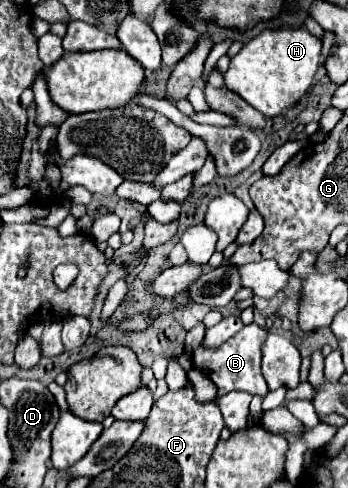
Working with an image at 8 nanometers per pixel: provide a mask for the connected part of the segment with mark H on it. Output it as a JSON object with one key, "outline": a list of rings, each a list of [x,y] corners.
{"outline":[[[266,28],[230,60],[230,68],[224,74],[226,88],[240,94],[264,116],[278,116],[282,110],[294,106],[312,86],[320,64],[320,50],[322,40],[304,28]]]}

